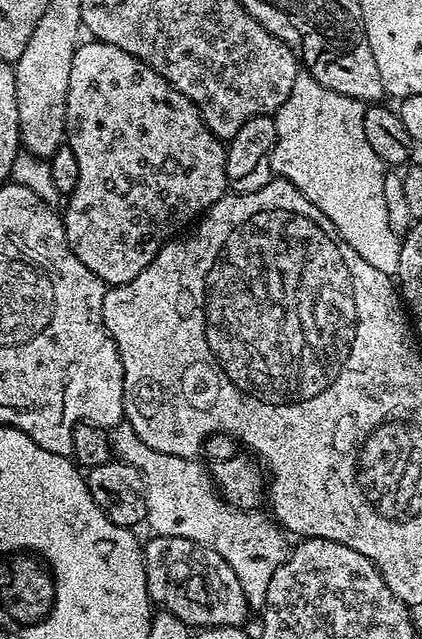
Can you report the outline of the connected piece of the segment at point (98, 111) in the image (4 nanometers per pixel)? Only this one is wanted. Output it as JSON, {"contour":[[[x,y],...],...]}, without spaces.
{"contour":[[[84,41],[77,46],[70,65],[70,85],[66,97],[66,125],[64,129],[66,145],[70,149],[74,149],[74,157],[78,157],[78,185],[74,185],[71,195],[67,196],[62,207],[66,241],[70,245],[74,257],[78,257],[78,261],[82,261],[82,265],[86,265],[86,269],[90,269],[90,273],[94,273],[105,285],[117,287],[123,283],[134,281],[134,277],[138,277],[138,273],[142,273],[142,269],[146,269],[146,265],[150,265],[150,261],[154,261],[154,257],[164,247],[164,244],[179,232],[176,231],[179,227],[185,226],[184,228],[187,228],[193,220],[203,215],[205,211],[209,211],[219,199],[224,198],[229,190],[226,177],[228,153],[225,144],[204,124],[204,118],[200,115],[198,108],[185,95],[178,93],[178,89],[171,87],[149,63],[143,63],[137,55],[131,55],[118,49],[118,45],[99,41]]]}

